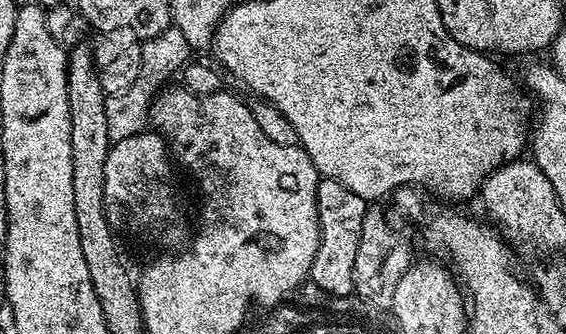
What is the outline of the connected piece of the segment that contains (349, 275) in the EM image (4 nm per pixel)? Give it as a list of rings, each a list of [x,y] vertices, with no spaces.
[[[319,177],[316,208],[320,224],[320,244],[316,248],[316,260],[312,260],[309,279],[319,285],[331,299],[349,299],[354,288],[356,252],[359,251],[360,232],[368,209],[367,199],[356,196],[356,192],[344,188],[344,184],[336,180]]]

